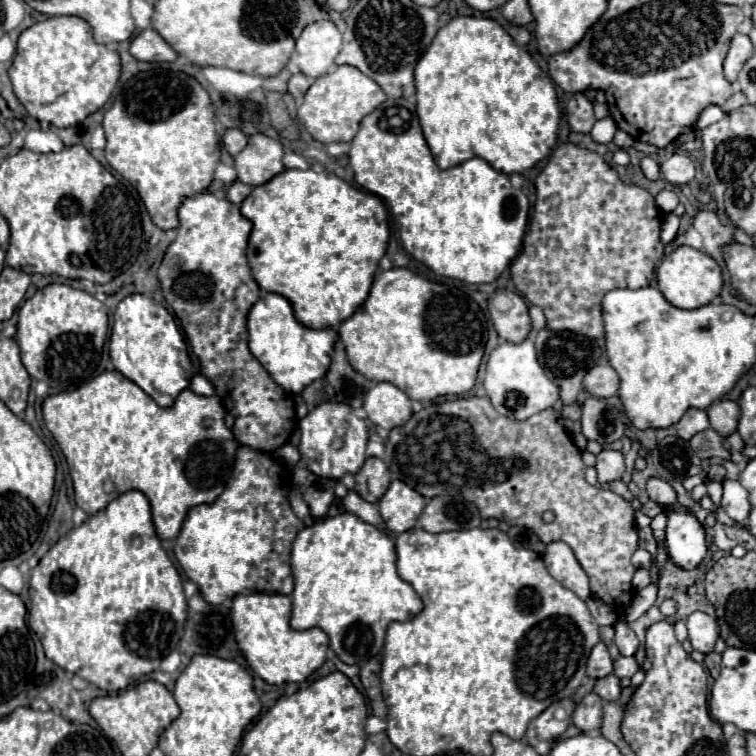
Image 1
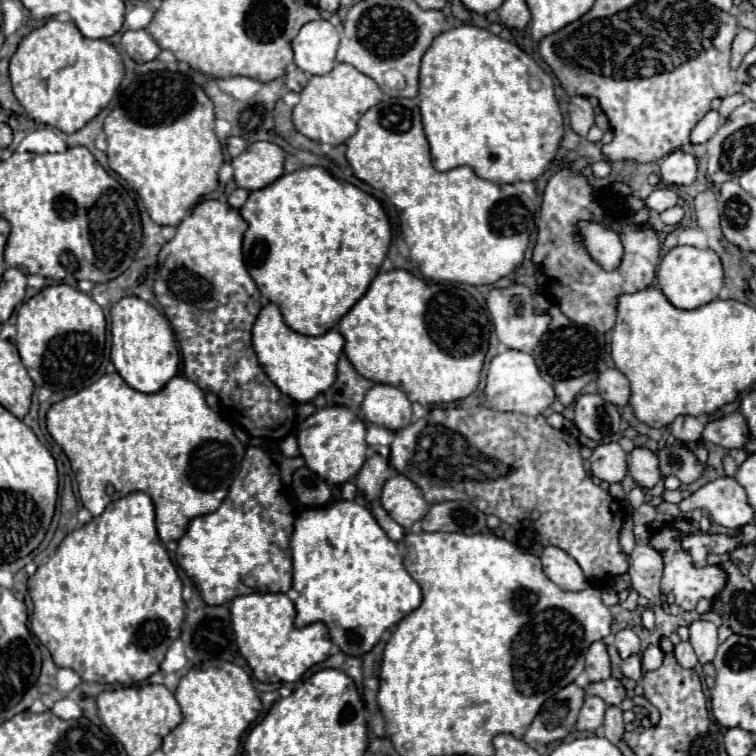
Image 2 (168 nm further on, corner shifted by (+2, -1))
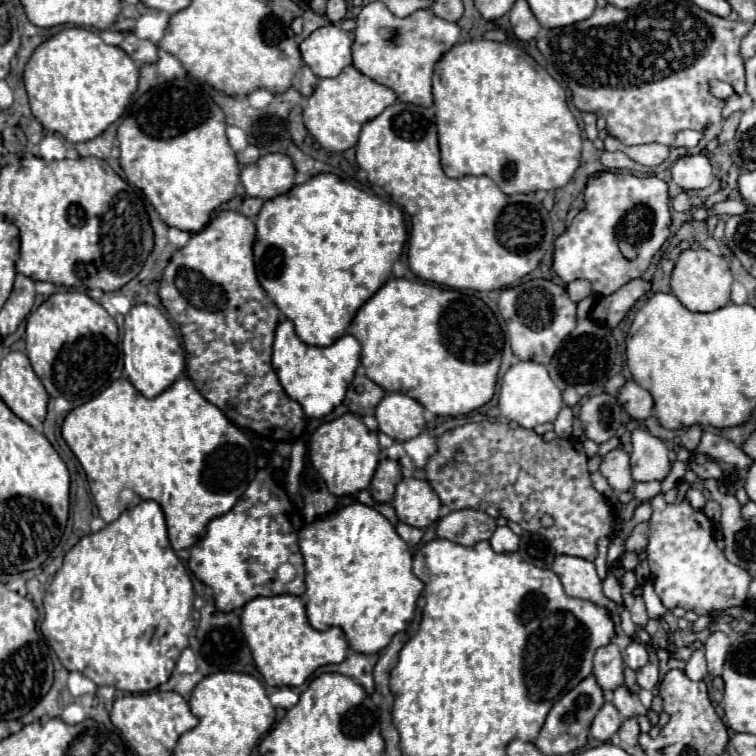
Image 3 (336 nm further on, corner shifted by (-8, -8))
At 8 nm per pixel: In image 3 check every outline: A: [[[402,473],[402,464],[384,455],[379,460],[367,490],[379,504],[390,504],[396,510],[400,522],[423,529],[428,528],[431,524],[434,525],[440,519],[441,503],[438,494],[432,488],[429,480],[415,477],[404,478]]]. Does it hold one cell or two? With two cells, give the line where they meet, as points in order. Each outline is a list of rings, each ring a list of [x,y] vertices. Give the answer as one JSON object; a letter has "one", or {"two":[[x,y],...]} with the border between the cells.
{"A":{"two":[[402,476],[395,486],[391,503]]}}

